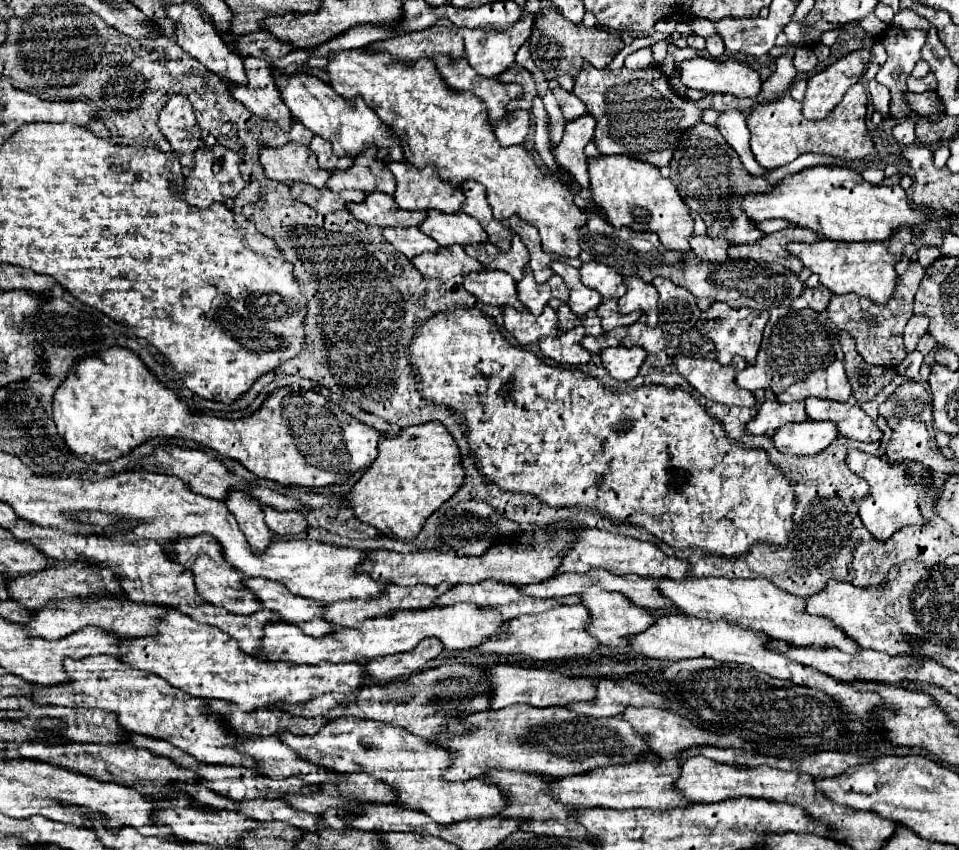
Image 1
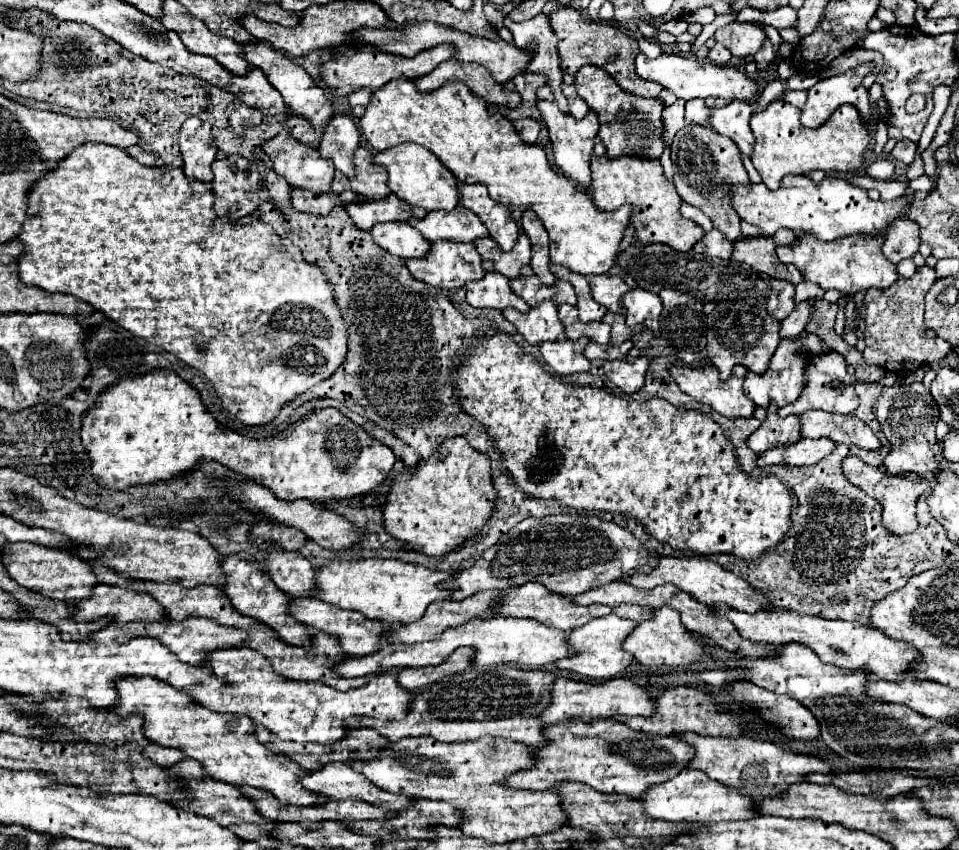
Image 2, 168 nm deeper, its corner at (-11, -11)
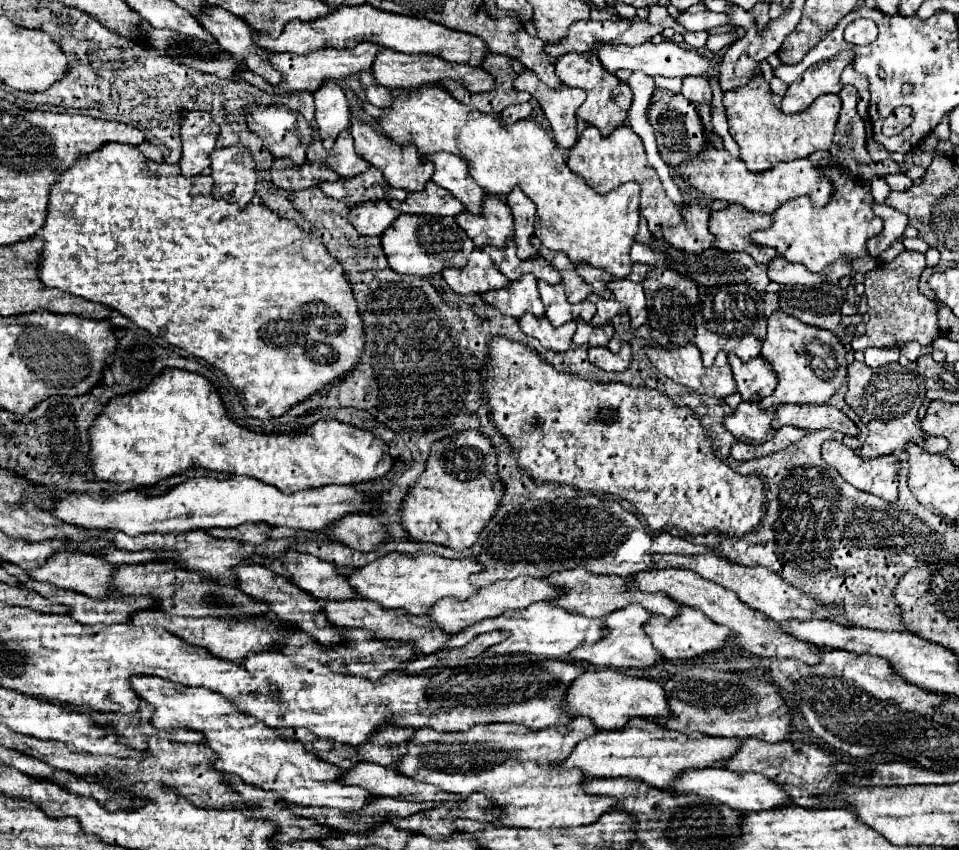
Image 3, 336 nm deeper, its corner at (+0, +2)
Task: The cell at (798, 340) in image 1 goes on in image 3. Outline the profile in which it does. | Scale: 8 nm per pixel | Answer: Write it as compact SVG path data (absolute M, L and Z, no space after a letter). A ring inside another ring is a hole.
M729 354L729 364L737 382L737 392L743 400L749 400L753 394L769 396L777 386L777 374L773 374L773 368L769 368L769 362L763 356L741 362L735 354Z

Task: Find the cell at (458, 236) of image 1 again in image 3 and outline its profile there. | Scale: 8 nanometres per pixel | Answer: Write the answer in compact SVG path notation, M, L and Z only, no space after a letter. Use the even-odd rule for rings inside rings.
M429 182L423 192L413 192L407 196L405 202L389 200L391 208L405 212L405 214L431 214L431 216L451 216L465 212L465 206L455 200L455 196L449 196L443 188L437 188L437 184Z

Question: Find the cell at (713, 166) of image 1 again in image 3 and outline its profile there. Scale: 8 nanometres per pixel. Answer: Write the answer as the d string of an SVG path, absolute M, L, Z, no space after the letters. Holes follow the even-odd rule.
M655 90L649 106L649 122L655 128L657 146L661 154L701 154L711 144L723 148L723 140L715 132L707 132L701 124L701 116L693 102L685 100L681 94L669 94L665 90Z

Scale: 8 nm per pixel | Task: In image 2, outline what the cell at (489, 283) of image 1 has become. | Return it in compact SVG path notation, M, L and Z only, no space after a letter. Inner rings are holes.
M488 271L480 281L468 281L464 289L466 289L466 301L472 307L492 307L492 309L514 307L522 313L530 309L522 297L512 293L508 277L496 271Z

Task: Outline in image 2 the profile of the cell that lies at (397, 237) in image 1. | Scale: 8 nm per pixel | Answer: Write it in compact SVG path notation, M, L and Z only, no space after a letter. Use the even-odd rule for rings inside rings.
M404 221L374 225L370 229L370 235L378 247L402 259L424 257L430 245L428 241L424 241L424 237L420 237L420 233L416 233L416 229L412 229L412 225Z

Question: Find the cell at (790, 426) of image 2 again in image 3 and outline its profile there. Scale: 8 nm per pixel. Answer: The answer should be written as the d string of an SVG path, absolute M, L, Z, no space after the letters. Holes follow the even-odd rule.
M741 402L733 416L727 416L723 424L739 442L759 444L775 436L775 430L771 426L773 416L775 408L763 410L759 408L759 402Z

